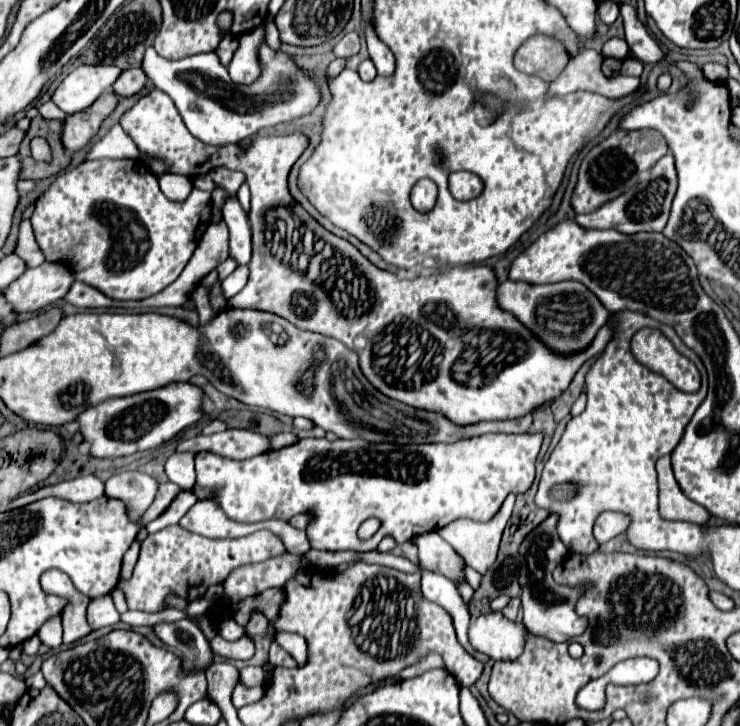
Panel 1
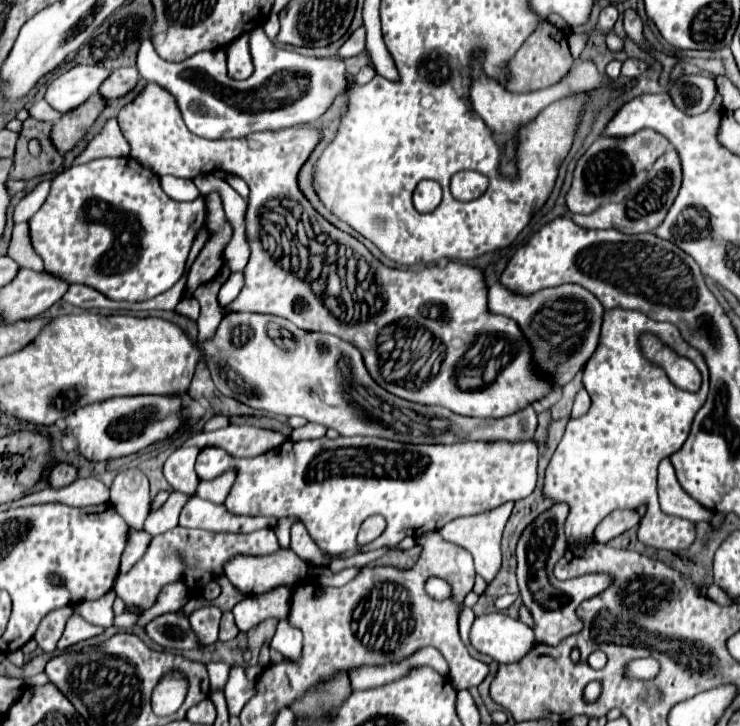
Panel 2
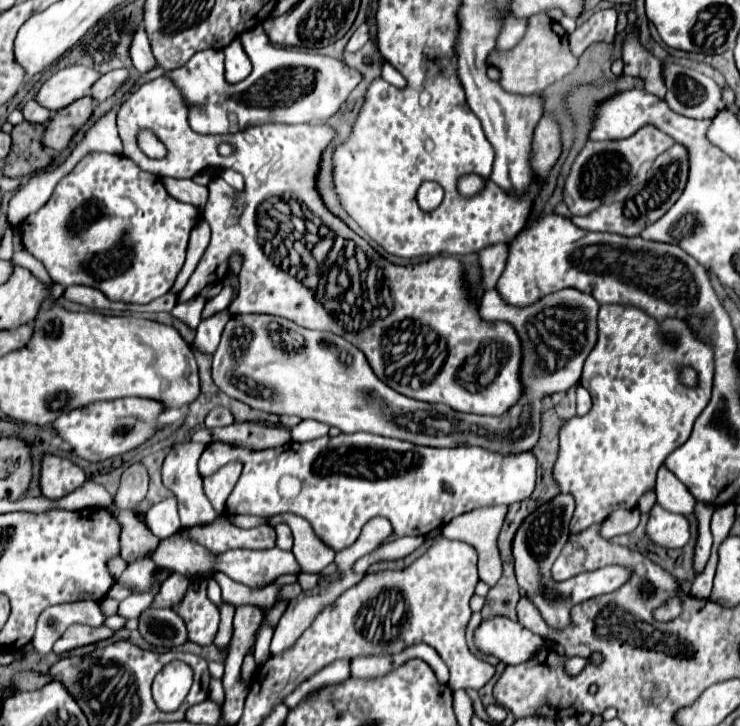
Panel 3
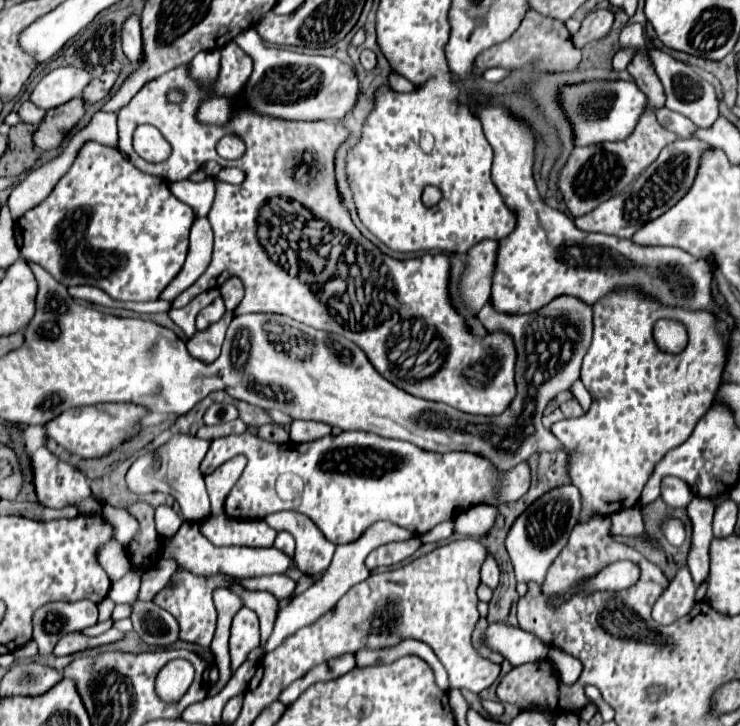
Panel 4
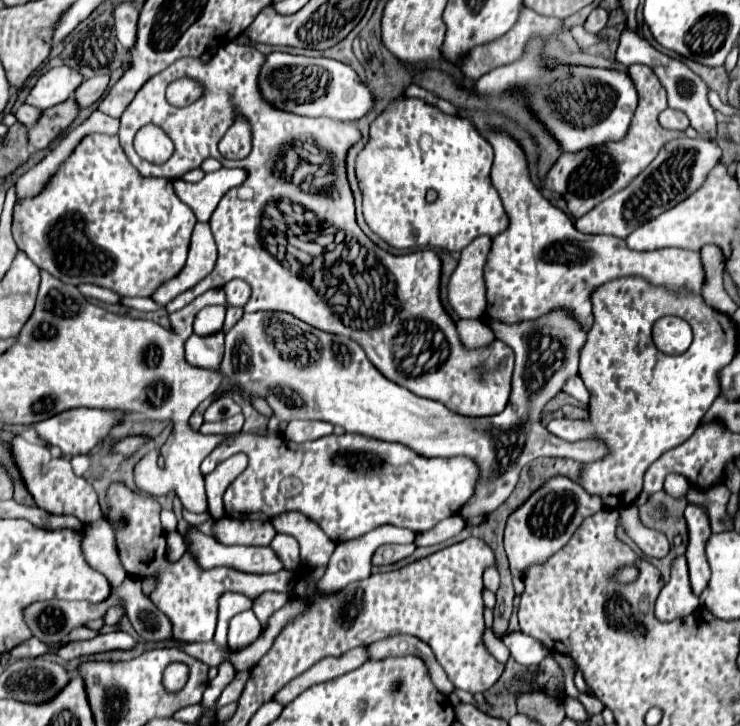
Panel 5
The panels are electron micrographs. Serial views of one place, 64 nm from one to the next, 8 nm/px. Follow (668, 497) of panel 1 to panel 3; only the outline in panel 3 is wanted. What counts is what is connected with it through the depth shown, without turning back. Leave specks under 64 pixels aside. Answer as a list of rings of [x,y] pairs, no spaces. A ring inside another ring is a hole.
[[[661,465],[657,472],[656,494],[658,504],[674,514],[692,514],[692,508],[696,504],[688,488],[672,472],[668,472],[664,465]]]

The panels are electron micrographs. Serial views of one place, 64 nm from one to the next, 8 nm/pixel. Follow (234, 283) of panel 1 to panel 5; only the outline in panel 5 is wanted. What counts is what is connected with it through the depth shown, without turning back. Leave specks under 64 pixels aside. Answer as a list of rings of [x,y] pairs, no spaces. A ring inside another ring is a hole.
[[[222,306],[202,308],[194,320],[194,334],[200,334],[200,336],[216,334],[224,324],[224,314],[226,314],[226,310]]]

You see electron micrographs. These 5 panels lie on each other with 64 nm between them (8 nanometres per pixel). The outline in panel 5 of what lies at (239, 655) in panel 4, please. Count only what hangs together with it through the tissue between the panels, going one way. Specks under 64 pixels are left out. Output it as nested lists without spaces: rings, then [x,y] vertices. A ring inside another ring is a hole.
[[[252,610],[240,612],[228,624],[228,646],[230,648],[244,648],[260,634],[260,630],[262,630],[262,626]]]

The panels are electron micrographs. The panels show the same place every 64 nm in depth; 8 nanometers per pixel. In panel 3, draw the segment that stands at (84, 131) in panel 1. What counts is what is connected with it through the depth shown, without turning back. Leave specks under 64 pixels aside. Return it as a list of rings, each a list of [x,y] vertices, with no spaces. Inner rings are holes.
[[[84,96],[68,104],[68,108],[54,112],[42,136],[42,146],[46,150],[58,150],[58,152],[64,150],[70,144],[72,136],[78,132],[78,128],[90,118],[94,104],[96,102],[90,96]]]

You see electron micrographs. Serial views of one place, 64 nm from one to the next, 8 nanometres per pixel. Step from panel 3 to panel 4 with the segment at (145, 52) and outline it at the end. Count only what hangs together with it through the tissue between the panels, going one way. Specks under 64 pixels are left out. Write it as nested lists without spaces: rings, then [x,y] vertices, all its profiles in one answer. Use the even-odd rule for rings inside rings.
[[[130,14],[130,16],[122,22],[120,40],[122,40],[122,50],[124,50],[124,54],[130,58],[132,64],[138,64],[138,62],[140,62],[140,52],[142,52],[138,14]]]

